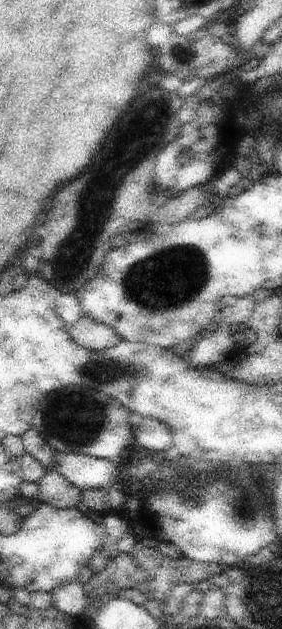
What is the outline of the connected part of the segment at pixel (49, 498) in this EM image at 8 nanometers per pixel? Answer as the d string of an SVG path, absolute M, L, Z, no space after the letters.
M55 468L39 482L38 495L43 503L65 509L82 509L83 497L78 487L67 481Z

